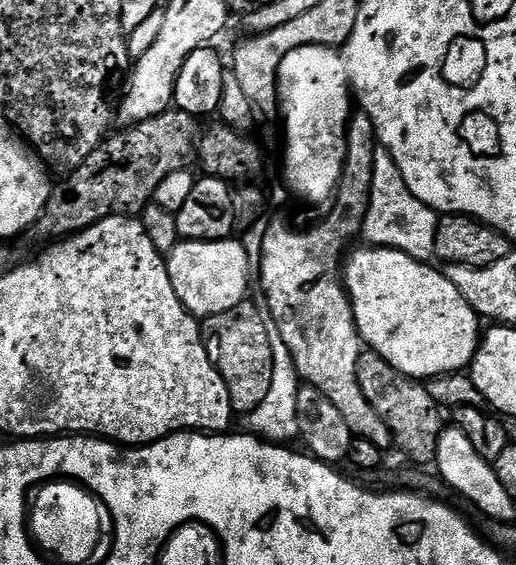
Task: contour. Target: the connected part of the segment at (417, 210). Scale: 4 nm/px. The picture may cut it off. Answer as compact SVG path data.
M384 149L375 150L374 176L370 190L370 204L362 226L361 238L372 247L387 247L404 253L421 263L430 263L435 258L434 246L438 236L439 212L424 201L412 197L396 161Z

